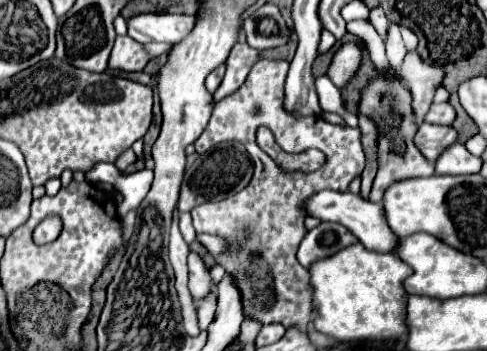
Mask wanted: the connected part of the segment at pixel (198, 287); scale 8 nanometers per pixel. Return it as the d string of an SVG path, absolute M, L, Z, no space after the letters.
M192 251L188 255L188 289L194 301L204 299L210 293L210 273L202 259Z

